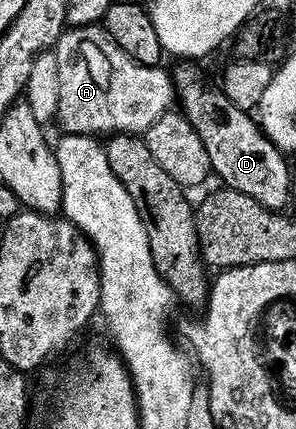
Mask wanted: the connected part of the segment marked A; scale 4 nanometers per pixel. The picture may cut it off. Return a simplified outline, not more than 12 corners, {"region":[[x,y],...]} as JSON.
{"region":[[102,25],[68,29],[62,133],[143,136],[176,105]]}

